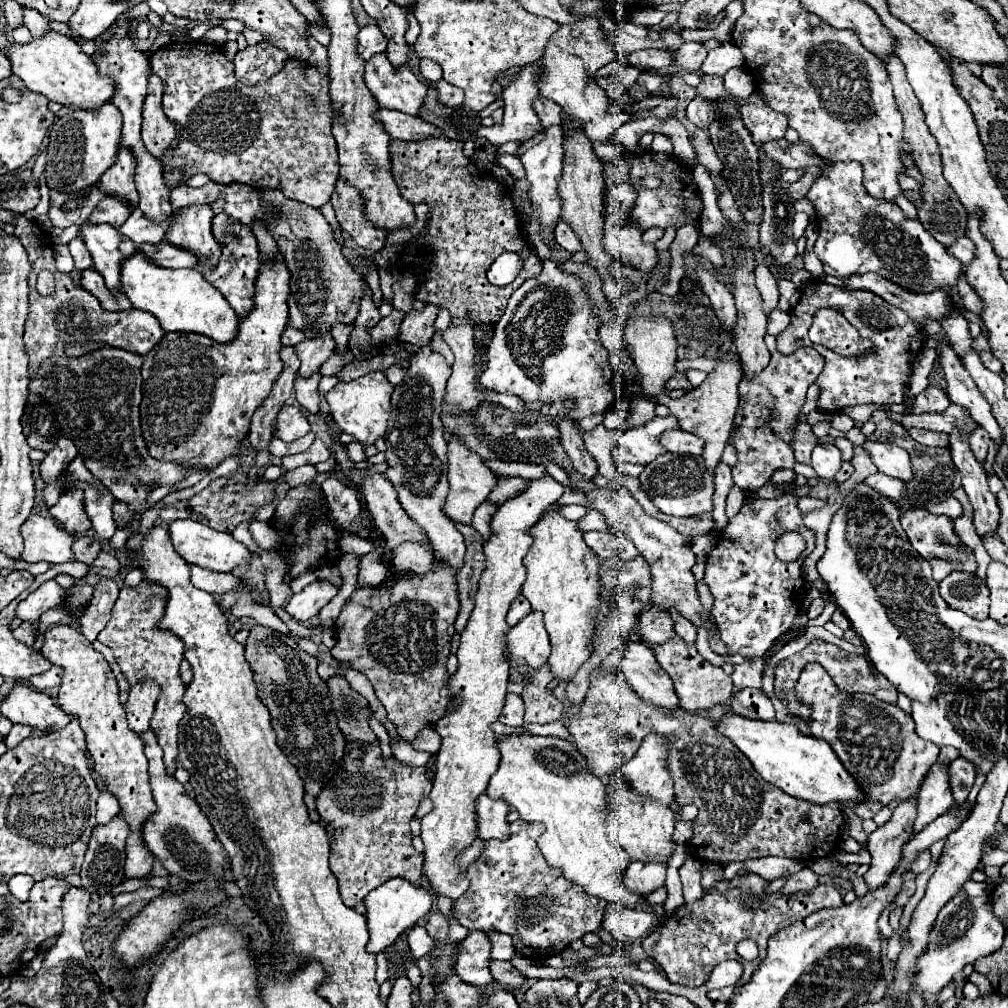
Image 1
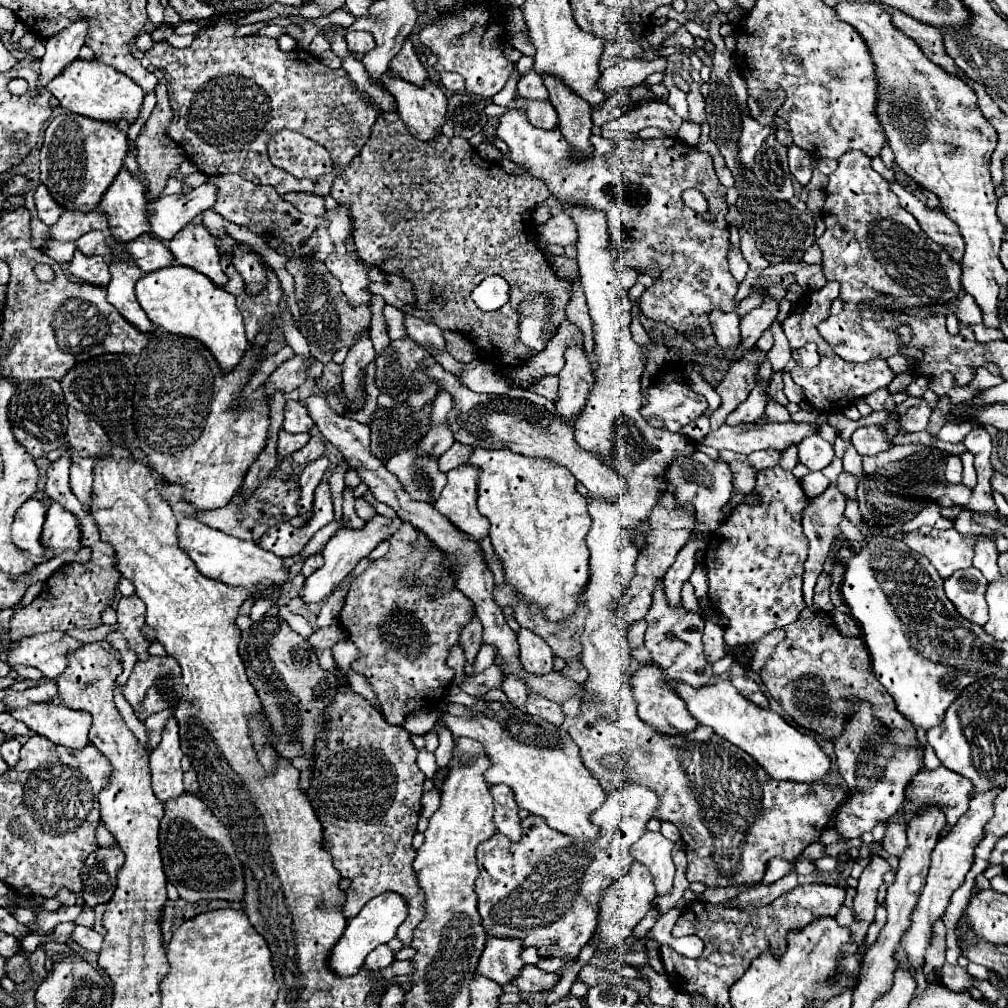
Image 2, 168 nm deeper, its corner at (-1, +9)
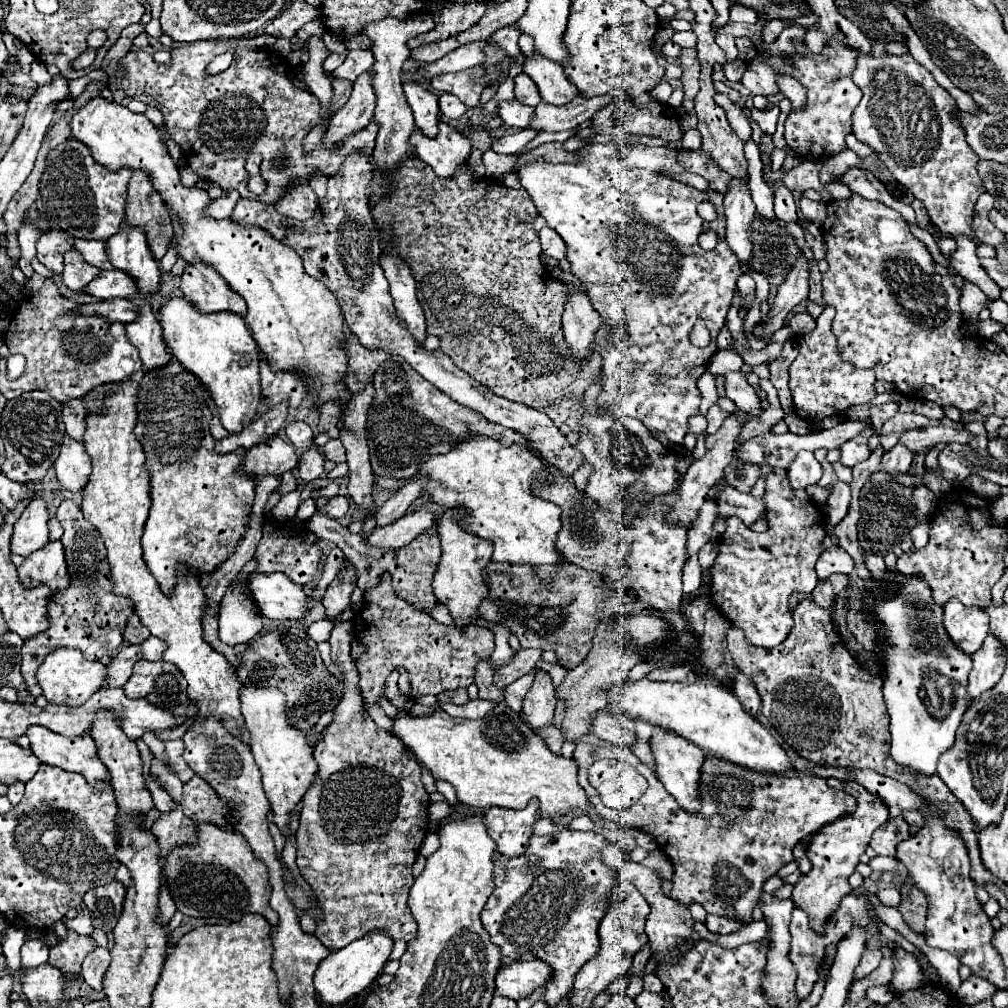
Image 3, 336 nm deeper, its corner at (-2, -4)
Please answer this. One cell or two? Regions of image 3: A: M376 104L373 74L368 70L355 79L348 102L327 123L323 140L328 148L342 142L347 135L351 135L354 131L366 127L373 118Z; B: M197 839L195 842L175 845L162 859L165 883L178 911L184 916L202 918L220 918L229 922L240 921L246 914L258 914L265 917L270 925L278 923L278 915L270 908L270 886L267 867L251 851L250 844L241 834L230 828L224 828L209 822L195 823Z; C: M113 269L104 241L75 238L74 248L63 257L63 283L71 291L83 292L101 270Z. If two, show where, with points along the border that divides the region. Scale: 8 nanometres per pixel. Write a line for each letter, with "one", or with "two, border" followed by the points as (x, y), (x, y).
A: one
B: one
C: two, border (72, 248), (75, 248), (87, 262), (100, 270)

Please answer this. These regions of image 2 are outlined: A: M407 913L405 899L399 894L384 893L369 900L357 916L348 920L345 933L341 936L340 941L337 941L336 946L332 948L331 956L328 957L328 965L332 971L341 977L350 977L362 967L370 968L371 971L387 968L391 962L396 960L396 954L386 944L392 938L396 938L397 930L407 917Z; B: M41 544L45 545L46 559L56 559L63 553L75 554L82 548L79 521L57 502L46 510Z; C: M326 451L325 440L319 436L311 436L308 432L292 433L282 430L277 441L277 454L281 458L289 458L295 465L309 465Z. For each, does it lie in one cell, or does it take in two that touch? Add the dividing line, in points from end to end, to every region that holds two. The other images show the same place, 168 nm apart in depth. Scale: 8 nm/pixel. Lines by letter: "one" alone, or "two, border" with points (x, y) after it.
A: two, border (385, 945), (378, 945), (373, 949), (364, 959), (364, 966)
B: one
C: two, border (312, 436), (305, 445), (297, 449), (289, 457)

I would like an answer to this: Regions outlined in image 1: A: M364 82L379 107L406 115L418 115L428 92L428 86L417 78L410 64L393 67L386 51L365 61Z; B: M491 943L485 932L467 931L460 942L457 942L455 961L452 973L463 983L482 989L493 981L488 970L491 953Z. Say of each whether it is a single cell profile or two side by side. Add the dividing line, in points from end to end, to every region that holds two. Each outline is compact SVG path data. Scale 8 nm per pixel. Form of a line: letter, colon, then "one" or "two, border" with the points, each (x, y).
A: one
B: one

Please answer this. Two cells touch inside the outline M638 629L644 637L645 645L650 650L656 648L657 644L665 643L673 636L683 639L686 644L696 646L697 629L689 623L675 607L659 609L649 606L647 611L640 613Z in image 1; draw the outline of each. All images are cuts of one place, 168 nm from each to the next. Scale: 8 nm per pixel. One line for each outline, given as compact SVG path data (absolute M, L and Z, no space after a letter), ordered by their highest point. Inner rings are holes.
M649 606L649 609L640 613L639 616L638 629L640 629L640 635L646 641L645 645L650 650L656 648L657 644L665 643L676 636L669 608L659 609L656 606Z
M675 607L669 608L669 614L672 614L676 636L683 639L686 644L696 646L697 629L695 625L689 623L688 619L685 619L683 615L680 615L679 611L676 611Z

